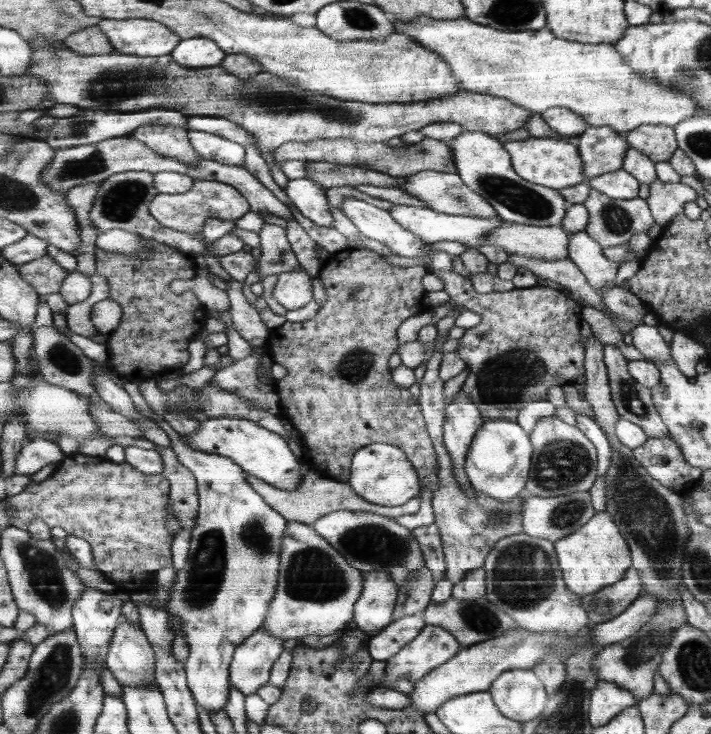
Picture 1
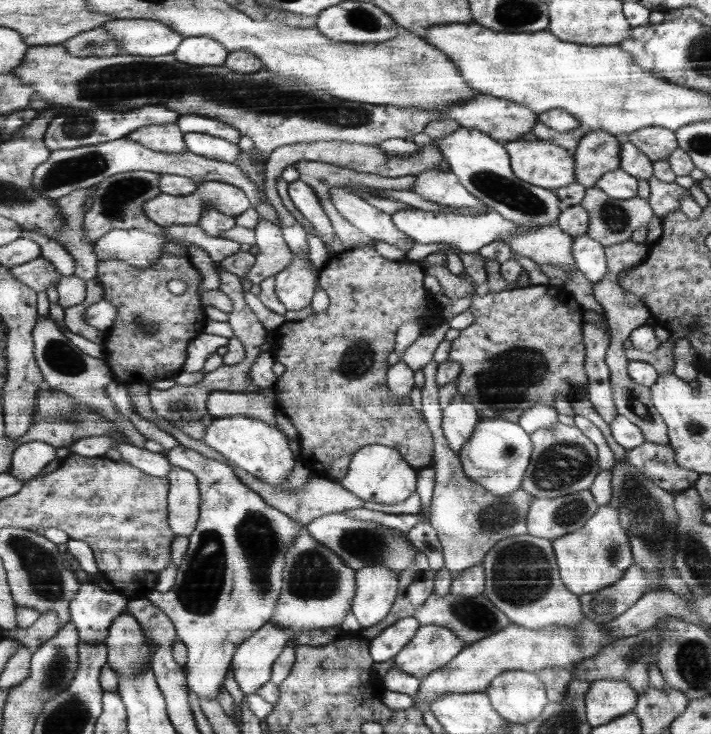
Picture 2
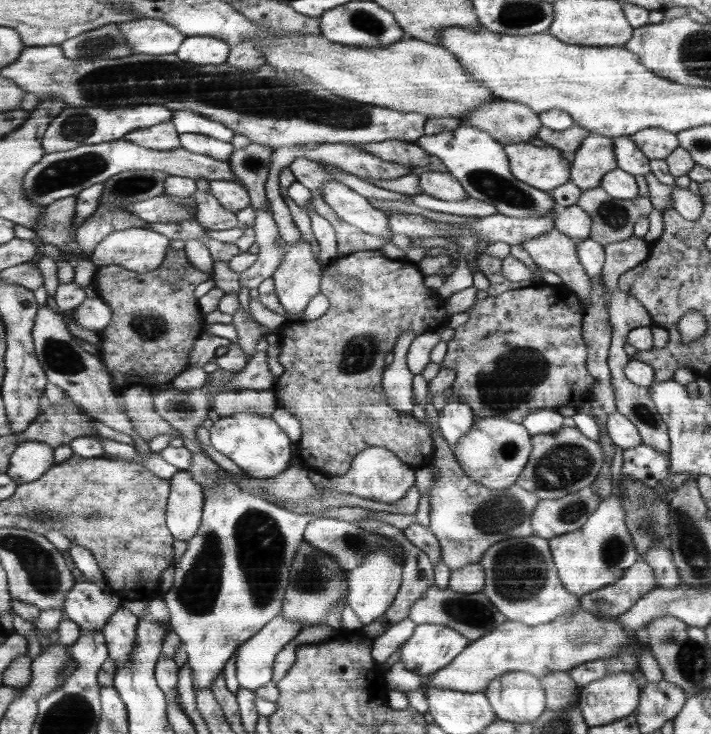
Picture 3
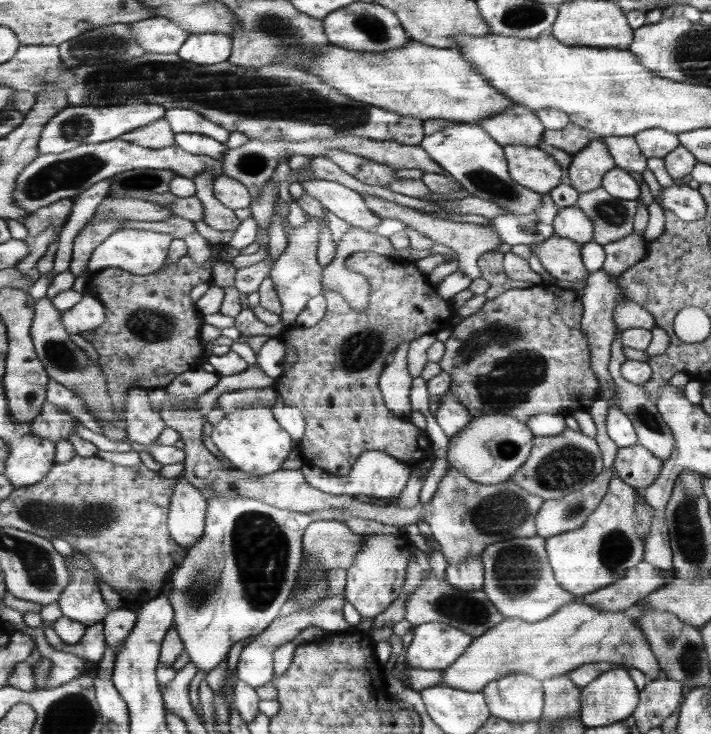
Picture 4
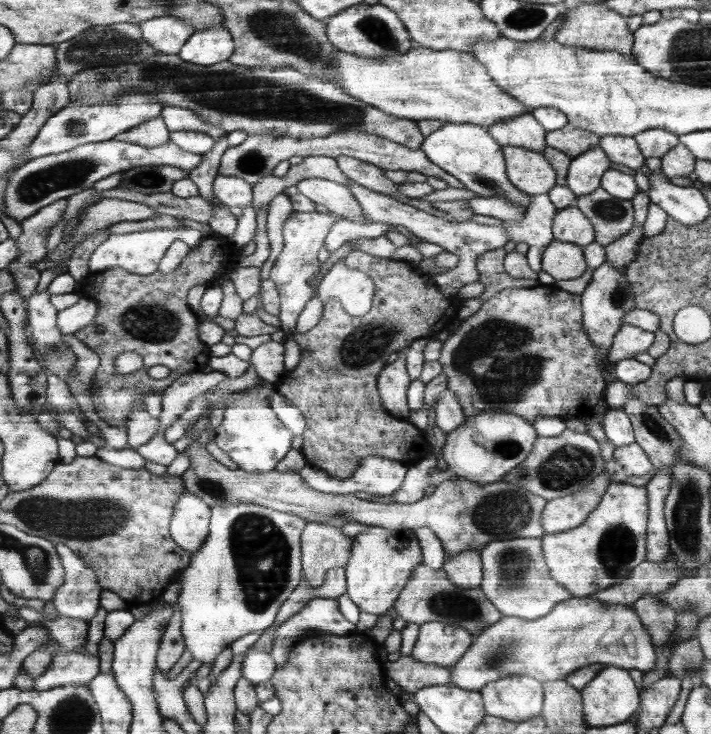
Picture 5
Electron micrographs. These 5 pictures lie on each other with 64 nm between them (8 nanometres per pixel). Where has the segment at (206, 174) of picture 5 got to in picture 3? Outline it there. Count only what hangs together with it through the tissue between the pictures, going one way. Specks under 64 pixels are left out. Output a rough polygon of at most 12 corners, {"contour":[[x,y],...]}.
{"contour":[[195,180],[195,221],[208,230],[239,228],[236,214],[208,192],[210,180]]}

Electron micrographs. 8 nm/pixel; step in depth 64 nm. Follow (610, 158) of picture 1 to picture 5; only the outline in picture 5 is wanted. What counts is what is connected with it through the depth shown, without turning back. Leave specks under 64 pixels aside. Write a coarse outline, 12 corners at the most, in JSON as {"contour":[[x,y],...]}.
{"contour":[[599,145],[572,158],[566,185],[576,197],[602,186],[612,166]]}

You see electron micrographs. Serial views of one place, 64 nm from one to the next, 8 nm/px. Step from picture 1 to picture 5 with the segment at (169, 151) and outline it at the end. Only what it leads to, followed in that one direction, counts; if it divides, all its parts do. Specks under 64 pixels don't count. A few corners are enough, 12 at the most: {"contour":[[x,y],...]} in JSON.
{"contour":[[163,116],[115,140],[164,146],[172,142],[172,130]]}

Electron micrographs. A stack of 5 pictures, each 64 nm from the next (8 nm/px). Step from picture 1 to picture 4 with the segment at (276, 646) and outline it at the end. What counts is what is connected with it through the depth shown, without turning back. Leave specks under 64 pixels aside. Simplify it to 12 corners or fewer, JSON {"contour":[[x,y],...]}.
{"contour":[[345,593],[278,615],[244,645],[237,679],[258,688],[274,677],[273,652],[311,626],[342,633]]}

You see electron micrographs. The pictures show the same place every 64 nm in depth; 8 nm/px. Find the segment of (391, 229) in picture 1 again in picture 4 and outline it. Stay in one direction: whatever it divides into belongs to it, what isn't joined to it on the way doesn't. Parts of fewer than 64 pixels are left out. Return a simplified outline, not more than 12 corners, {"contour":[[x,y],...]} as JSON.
{"contour":[[317,178],[302,182],[306,194],[352,228],[374,232],[384,219],[359,192]]}

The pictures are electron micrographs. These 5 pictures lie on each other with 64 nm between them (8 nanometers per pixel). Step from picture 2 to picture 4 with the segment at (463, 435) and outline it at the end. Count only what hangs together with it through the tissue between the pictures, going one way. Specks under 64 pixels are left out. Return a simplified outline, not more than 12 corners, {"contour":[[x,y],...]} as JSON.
{"contour":[[448,391],[435,421],[449,439],[473,420],[471,412]]}

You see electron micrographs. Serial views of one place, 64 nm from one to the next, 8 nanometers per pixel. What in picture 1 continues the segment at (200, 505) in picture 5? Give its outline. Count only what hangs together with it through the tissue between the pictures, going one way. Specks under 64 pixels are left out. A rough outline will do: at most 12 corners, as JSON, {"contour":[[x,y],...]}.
{"contour":[[157,446],[171,480],[172,515],[180,530],[194,526],[195,476],[172,447]]}

